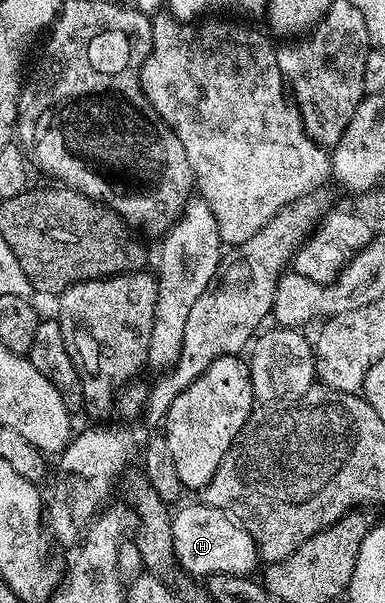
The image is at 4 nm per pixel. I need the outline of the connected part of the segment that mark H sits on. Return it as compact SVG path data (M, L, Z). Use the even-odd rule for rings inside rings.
M195 501L195 503L187 502L185 505L179 506L173 512L170 524L172 525L172 541L174 542L174 557L177 566L183 567L190 577L209 577L212 575L244 575L249 576L250 571L257 563L260 563L258 546L254 543L254 538L246 530L243 524L235 521L226 512L216 509L212 505Z

